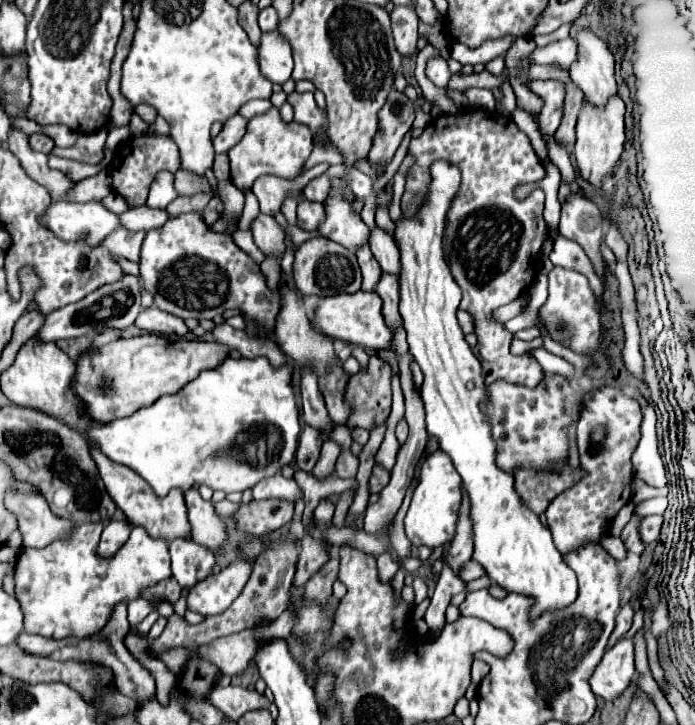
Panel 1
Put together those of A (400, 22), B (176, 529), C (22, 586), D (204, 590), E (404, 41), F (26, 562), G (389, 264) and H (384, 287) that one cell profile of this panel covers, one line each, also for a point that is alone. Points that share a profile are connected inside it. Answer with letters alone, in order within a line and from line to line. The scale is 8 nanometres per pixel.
A E
B
C F
D
G
H

